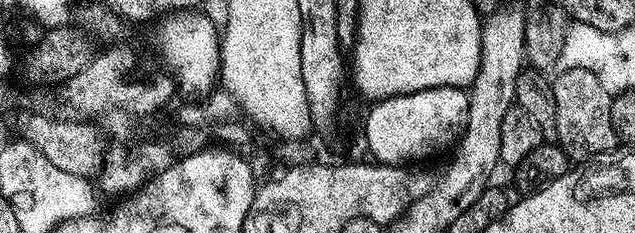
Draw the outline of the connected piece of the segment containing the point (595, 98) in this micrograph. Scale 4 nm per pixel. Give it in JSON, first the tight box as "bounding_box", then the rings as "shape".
{"bounding_box":[552,68,619,161],"shape":[[[572,68],[557,71],[552,78],[552,92],[555,96],[556,129],[558,142],[568,158],[581,161],[616,150],[619,136],[614,122],[611,121],[613,96],[603,89],[595,73],[589,69]]]}

